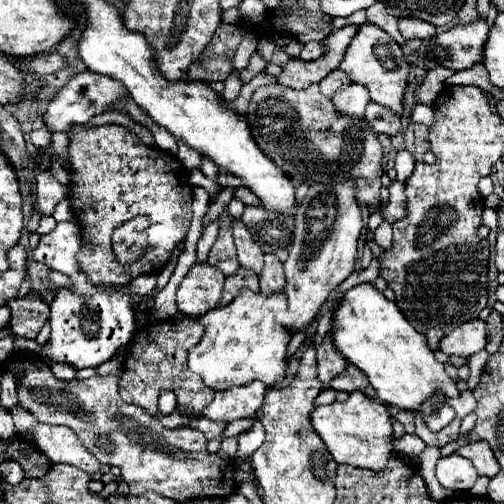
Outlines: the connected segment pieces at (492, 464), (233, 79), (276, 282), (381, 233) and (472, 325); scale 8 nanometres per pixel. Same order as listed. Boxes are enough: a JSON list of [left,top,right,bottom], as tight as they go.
[[457,440,501,478],[223,71,243,102],[259,254,285,294],[375,222,393,250],[439,320,489,356]]

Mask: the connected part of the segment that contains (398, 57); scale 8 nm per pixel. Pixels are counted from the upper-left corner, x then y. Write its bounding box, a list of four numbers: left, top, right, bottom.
[339,24,409,116]

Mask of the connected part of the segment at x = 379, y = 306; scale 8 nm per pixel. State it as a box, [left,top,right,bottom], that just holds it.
[333,284,459,432]

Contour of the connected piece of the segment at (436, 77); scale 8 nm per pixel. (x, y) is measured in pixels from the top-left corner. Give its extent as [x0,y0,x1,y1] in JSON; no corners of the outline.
[415,68,453,104]

